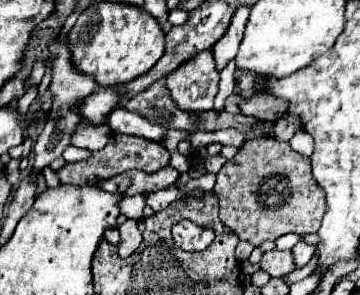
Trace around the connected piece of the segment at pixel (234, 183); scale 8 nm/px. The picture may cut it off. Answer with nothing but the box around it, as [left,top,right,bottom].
[213,137,325,247]

